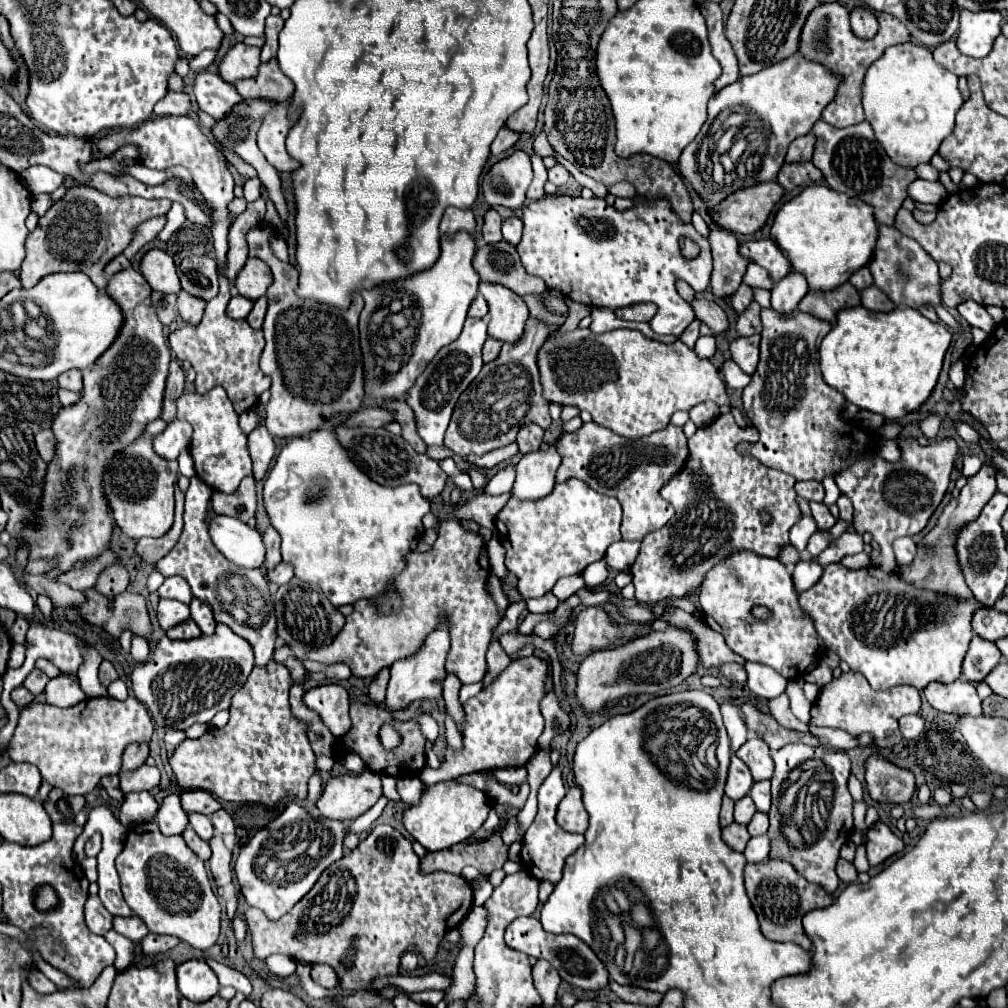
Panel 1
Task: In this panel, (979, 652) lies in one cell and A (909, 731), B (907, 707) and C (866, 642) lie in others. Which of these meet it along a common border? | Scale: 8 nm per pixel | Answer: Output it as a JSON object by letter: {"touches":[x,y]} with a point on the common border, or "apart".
{"A":"apart","B":"apart","C":{"touches":[965,655]}}

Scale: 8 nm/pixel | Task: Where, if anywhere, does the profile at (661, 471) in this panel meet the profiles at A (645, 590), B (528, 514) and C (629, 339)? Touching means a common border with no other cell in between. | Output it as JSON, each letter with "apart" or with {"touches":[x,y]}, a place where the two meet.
{"A":{"touches":[664,498]},"B":{"touches":[600,493]},"C":{"touches":[625,437]}}

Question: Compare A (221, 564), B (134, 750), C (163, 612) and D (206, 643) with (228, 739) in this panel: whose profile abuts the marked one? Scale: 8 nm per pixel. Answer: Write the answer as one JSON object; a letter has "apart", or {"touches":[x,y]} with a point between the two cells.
{"A":{"touches":[265,665]},"B":"apart","C":"apart","D":{"touches":[240,687]}}

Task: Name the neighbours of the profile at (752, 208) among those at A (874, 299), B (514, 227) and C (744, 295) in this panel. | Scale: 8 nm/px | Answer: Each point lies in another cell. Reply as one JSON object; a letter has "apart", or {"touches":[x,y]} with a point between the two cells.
{"A":"apart","B":"apart","C":"apart"}

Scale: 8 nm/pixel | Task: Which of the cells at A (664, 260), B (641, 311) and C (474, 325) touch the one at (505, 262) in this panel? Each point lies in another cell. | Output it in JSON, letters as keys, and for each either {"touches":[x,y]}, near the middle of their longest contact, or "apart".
{"A":{"touches":[529,273]},"B":"apart","C":"apart"}

